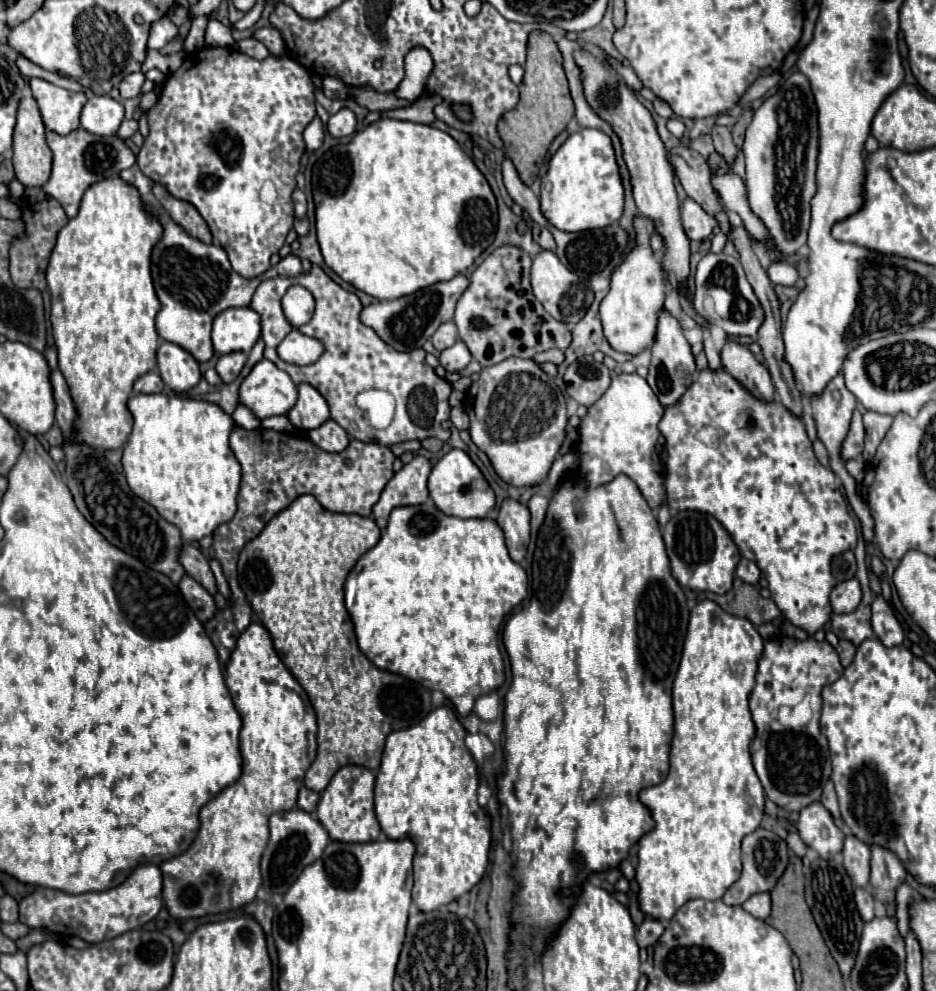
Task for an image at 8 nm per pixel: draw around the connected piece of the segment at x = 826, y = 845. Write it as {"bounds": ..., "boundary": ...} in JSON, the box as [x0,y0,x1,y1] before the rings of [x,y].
{"bounds":[796,802,844,858],"boundary":[[[814,802],[800,812],[796,828],[804,844],[816,850],[822,858],[832,858],[842,850],[844,832],[834,824],[830,812],[820,802]]]}

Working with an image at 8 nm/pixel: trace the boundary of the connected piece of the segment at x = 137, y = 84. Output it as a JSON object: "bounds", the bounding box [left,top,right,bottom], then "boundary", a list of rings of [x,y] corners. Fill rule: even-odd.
{"bounds":[118,72,144,100],"boundary":[[[142,72],[128,74],[128,76],[120,82],[120,86],[118,86],[122,100],[128,100],[128,98],[136,98],[136,96],[140,96],[140,88],[142,88],[142,84],[144,84],[144,74],[142,74]]]}

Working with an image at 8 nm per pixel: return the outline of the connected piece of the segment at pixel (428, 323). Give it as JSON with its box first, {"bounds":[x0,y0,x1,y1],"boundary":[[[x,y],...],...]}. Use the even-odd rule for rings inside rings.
{"bounds":[360,274,470,352],"boundary":[[[458,274],[456,278],[452,278],[448,282],[436,282],[436,284],[422,288],[410,296],[402,296],[398,300],[382,300],[378,304],[364,306],[360,320],[366,326],[374,328],[376,334],[392,348],[402,350],[402,352],[414,350],[414,348],[420,348],[434,334],[434,330],[440,324],[450,322],[454,318],[456,302],[468,284],[470,284],[470,280],[464,274]]]}

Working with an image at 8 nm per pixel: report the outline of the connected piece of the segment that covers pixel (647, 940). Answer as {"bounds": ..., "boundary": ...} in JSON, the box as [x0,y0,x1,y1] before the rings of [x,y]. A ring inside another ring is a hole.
{"bounds":[638,918,664,948],"boundary":[[[646,918],[642,922],[642,926],[638,928],[638,944],[642,948],[648,948],[652,944],[658,942],[658,938],[662,936],[664,932],[664,924],[660,920],[654,920],[654,918]]]}

